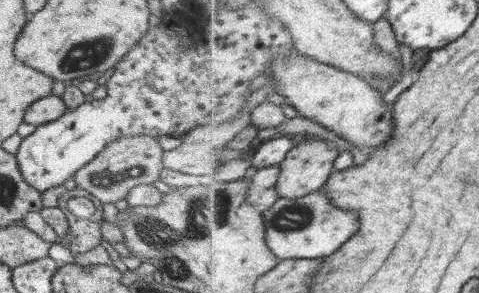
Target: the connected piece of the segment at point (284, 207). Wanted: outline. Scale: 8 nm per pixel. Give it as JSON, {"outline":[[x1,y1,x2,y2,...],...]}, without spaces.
{"outline":[[323,188,315,193,293,201,289,198,277,200,275,205,263,213,266,217,266,240,270,248,282,261,291,259,326,259,343,247,357,234,361,221,357,211,335,207,331,197]]}

